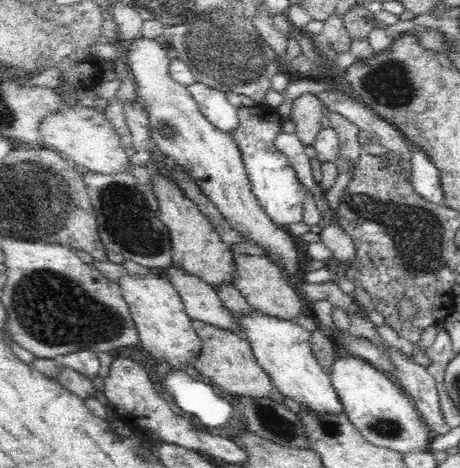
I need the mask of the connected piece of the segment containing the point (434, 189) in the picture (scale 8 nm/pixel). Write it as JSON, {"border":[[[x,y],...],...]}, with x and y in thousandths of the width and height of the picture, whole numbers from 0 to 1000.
{"border":[[[902,316],[893,331],[893,393],[900,406],[941,436],[965,438],[952,357],[924,323]]]}

